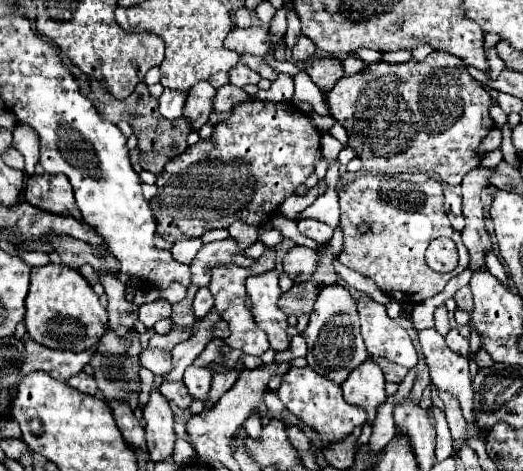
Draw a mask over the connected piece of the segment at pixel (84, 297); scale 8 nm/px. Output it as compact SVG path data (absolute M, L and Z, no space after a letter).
M46 264L32 268L30 290L26 296L26 316L24 324L28 336L54 350L84 352L100 340L106 330L106 310L102 308L98 294L92 290L88 280L74 268L66 264Z

